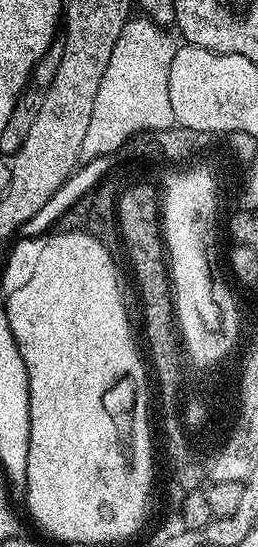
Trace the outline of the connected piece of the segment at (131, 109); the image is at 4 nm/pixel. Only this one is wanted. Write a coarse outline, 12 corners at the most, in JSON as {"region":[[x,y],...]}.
{"region":[[144,16],[122,27],[82,161],[176,125],[179,44]]}

